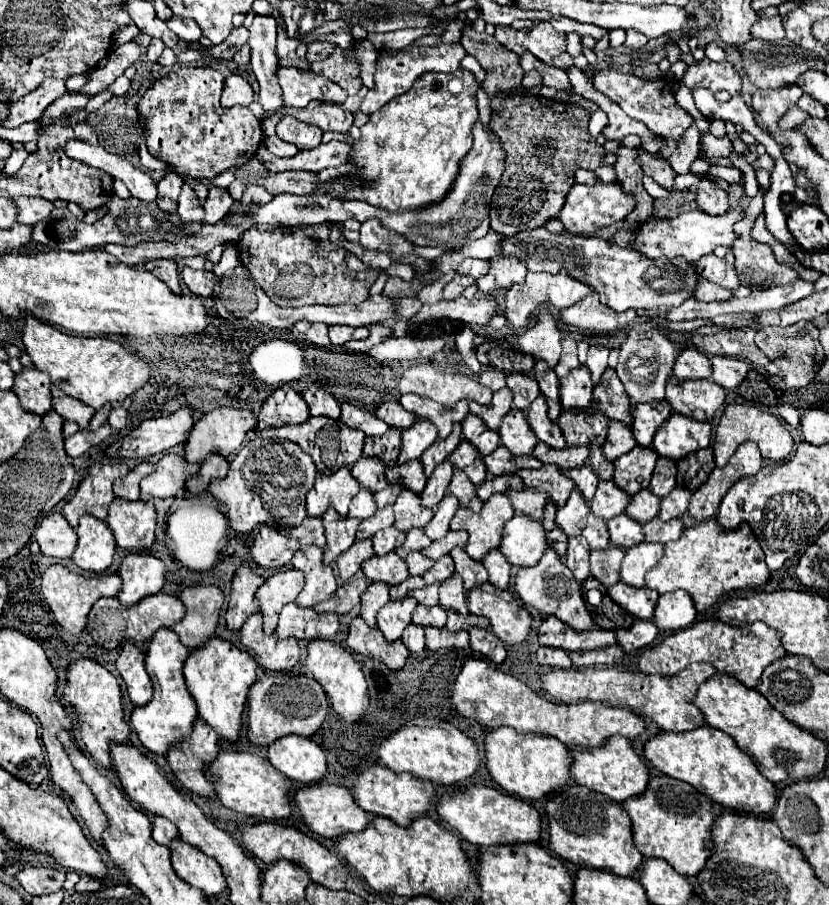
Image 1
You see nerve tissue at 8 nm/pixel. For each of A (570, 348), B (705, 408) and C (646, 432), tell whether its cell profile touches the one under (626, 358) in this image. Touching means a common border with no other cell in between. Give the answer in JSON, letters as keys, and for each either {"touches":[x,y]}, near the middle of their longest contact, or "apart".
{"A":"apart","B":{"touches":[665,386]},"C":{"touches":[648,401]}}

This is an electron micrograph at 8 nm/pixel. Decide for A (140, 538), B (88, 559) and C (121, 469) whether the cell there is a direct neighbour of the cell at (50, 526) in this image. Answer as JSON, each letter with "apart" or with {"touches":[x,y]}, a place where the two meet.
{"A":"apart","B":{"touches":[76,543]},"C":{"touches":[67,520]}}

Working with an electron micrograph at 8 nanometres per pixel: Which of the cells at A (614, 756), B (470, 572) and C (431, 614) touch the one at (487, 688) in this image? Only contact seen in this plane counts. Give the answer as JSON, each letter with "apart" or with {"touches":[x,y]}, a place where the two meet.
{"A":{"touches":[601,744]},"B":"apart","C":"apart"}

